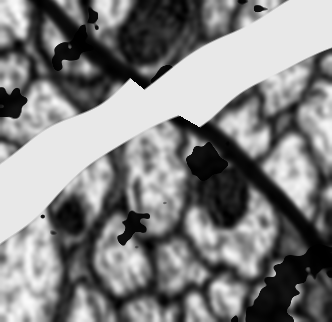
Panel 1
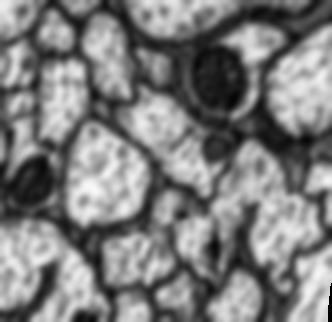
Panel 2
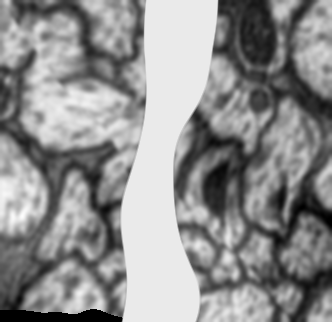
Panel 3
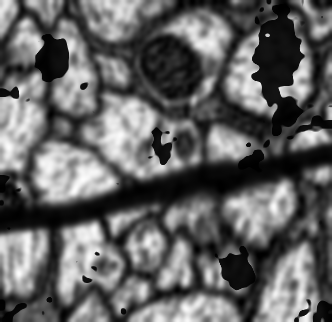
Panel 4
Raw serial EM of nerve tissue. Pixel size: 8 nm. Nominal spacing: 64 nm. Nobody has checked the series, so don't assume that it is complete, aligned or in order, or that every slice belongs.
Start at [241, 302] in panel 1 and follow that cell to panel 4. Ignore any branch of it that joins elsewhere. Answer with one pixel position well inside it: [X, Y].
[144, 249]

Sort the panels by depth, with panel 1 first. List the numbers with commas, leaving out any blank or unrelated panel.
1, 4, 3, 2

